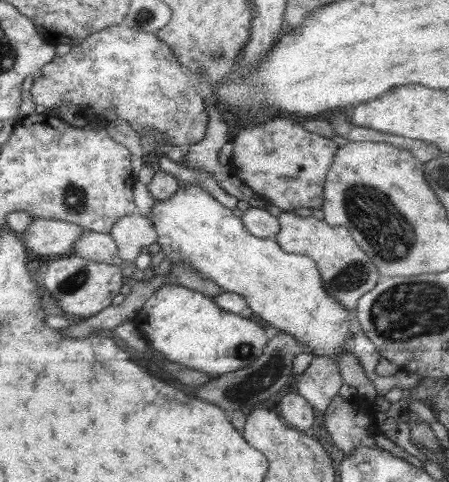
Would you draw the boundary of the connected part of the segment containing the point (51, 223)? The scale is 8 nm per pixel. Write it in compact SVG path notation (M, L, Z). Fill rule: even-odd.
M33 219L23 234L18 234L28 254L47 260L67 256L84 234L77 224L54 219Z

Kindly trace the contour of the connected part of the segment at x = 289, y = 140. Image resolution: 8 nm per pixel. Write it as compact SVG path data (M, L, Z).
M294 118L270 119L248 128L242 128L231 140L233 153L228 167L232 176L239 178L246 186L266 201L282 210L292 212L295 208L321 209L325 176L333 163L339 144L332 139L304 129Z

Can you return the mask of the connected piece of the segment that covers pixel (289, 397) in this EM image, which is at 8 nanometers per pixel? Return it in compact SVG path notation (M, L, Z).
M290 390L280 402L280 414L290 428L306 431L314 424L314 410L300 393Z

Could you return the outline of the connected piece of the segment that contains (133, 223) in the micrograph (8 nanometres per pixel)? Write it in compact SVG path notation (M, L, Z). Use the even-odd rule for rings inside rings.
M138 213L131 215L124 215L119 218L109 232L110 236L118 247L118 261L127 260L128 262L135 262L136 257L145 252L150 244L157 242L157 232L153 227L152 221L147 217Z

